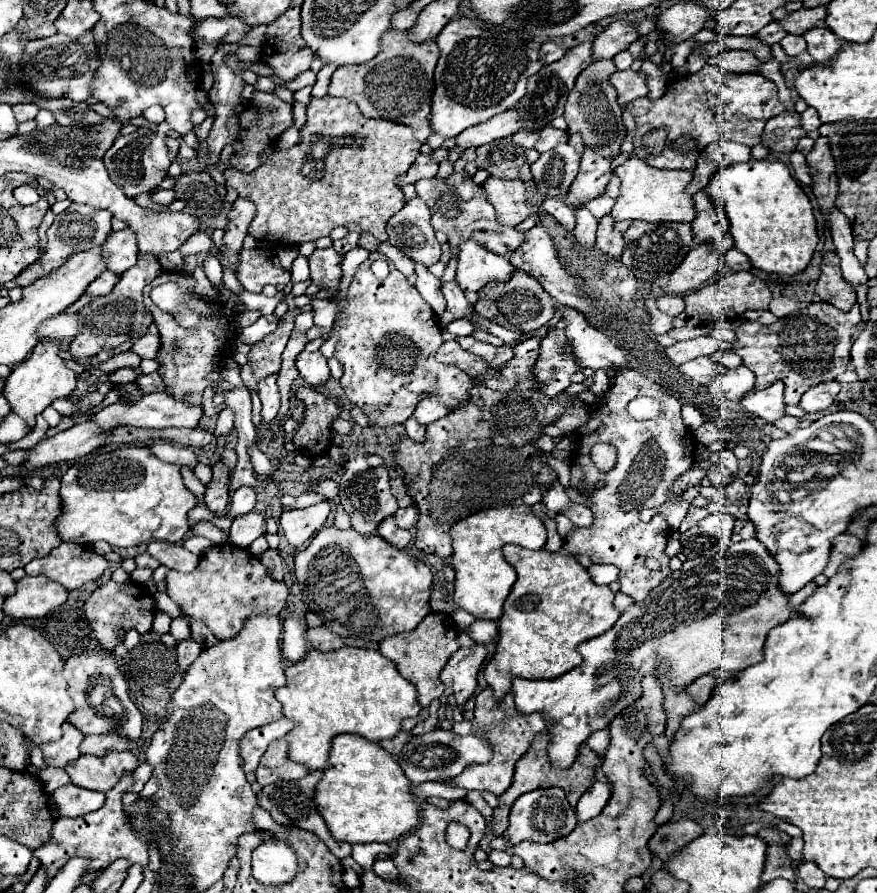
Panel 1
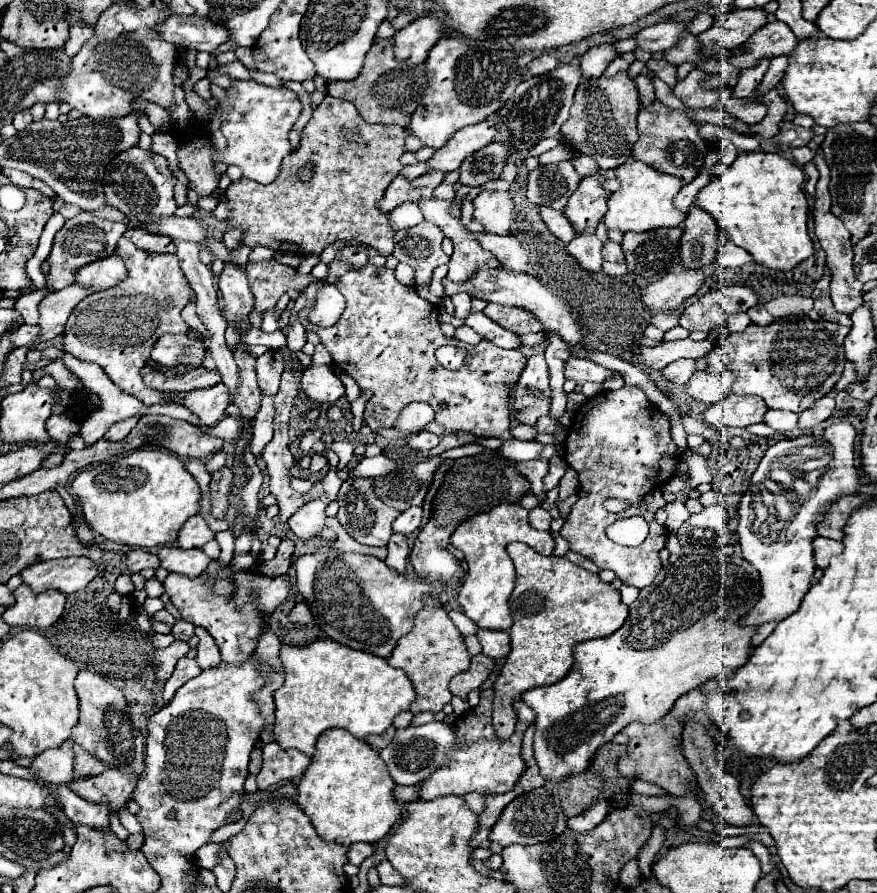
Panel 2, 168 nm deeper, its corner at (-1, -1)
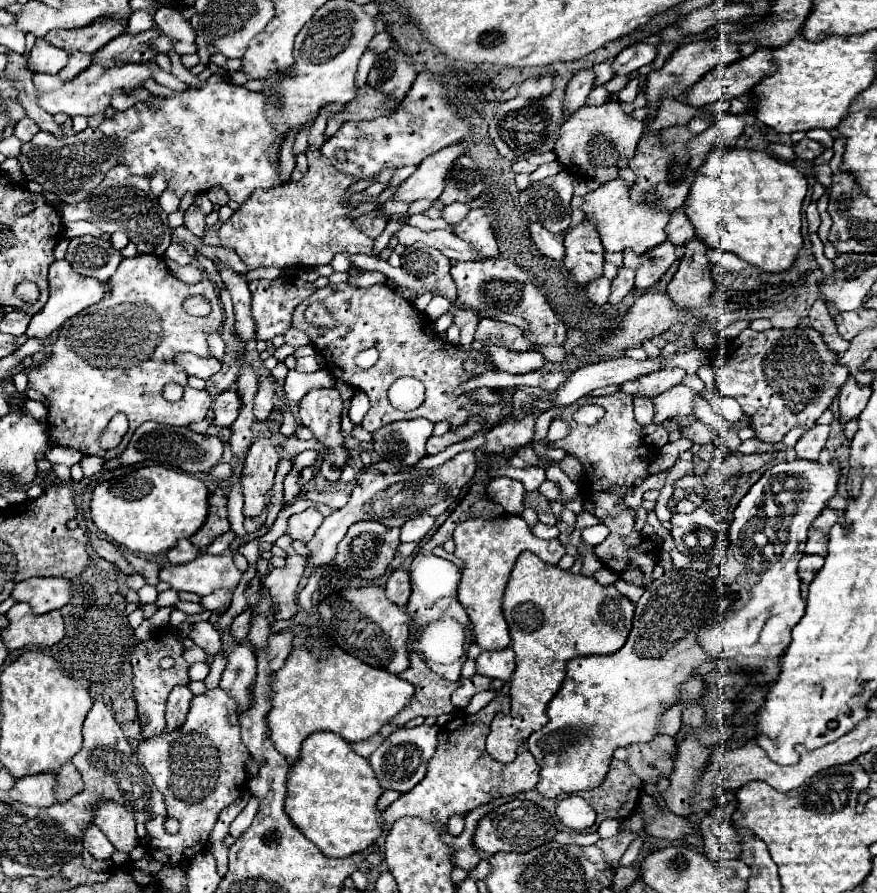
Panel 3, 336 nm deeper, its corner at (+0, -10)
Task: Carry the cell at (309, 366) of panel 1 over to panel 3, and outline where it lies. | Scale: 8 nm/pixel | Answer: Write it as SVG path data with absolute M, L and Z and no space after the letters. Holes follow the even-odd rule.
M330 387L330 389L312 389L300 401L300 421L316 435L316 439L324 447L330 449L330 455L324 459L322 469L320 469L320 473L328 481L338 481L340 471L342 471L338 467L346 465L346 461L348 461L348 453L346 453L346 447L344 447L344 435L342 435L342 429L340 429L340 415L342 415L342 399L340 399L338 389L334 389L334 387Z

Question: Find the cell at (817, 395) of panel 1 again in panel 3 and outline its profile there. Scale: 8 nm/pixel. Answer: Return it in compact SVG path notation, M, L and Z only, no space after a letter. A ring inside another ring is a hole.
M816 423L812 429L808 429L796 443L796 457L802 459L818 459L820 449L824 447L826 439L830 433L830 425L820 425Z

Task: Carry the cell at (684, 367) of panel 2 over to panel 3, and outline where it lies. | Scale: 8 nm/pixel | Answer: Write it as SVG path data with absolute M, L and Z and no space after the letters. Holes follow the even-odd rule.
M662 369L662 371L646 375L644 379L636 379L636 381L628 381L628 383L620 385L620 391L628 393L628 395L640 393L644 397L656 397L660 393L666 393L674 385L682 383L684 375L686 375L686 371L682 371L682 369Z

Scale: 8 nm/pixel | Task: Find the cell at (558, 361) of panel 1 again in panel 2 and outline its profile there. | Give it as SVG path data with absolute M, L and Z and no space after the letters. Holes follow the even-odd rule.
M543 354L529 358L517 386L515 386L515 422L533 426L541 416L549 414L549 368Z

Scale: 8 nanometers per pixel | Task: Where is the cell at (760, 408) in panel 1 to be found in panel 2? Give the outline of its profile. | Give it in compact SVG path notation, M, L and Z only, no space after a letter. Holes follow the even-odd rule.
M727 394L721 402L705 408L701 418L703 418L703 422L707 422L715 428L723 428L723 426L747 428L751 424L761 422L765 412L767 412L767 406L759 396Z

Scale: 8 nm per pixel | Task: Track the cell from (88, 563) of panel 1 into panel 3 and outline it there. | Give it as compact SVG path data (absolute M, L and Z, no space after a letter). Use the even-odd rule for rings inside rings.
M30 577L12 591L16 601L26 601L34 613L42 615L64 607L74 597L72 581L66 577Z

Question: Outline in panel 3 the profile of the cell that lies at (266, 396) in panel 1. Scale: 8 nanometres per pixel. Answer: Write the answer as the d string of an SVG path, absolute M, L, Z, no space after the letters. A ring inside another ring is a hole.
M258 435L246 453L242 491L244 491L244 517L258 517L264 509L264 493L272 489L276 465L280 455L270 437Z

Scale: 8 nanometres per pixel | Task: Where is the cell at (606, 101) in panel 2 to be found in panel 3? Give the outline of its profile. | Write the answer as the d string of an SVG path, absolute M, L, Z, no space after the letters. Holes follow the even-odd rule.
M614 99L602 105L584 105L578 111L570 113L566 117L566 123L562 123L562 133L554 147L554 153L562 167L576 177L606 183L616 179L620 169L628 167L642 133L644 123L628 115Z

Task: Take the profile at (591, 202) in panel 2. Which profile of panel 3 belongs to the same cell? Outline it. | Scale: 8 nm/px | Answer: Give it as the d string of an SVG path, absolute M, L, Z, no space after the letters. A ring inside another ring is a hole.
M584 219L564 235L566 257L564 265L570 269L578 285L588 285L592 279L602 275L604 247L598 239L598 231L592 219Z

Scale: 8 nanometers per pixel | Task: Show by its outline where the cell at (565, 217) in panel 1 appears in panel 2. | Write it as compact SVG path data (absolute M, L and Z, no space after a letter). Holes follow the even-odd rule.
M541 206L539 214L541 214L541 218L543 218L547 230L549 230L555 238L559 238L559 240L565 242L565 244L571 242L571 240L575 238L575 230L573 230L573 226L567 222L567 218L565 218L561 212L551 210L549 206Z

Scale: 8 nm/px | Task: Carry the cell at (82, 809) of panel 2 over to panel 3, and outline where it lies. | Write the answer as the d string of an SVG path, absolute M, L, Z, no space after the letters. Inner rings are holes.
M88 823L86 829L84 829L84 849L94 859L110 859L112 851L114 851L114 845L94 823Z

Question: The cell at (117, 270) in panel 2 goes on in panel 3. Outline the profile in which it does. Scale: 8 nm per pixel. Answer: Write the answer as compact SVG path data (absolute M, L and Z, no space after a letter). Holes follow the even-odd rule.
M64 259L54 261L50 265L48 285L50 285L50 299L44 305L44 309L38 311L32 317L32 321L28 325L28 331L26 331L28 337L46 337L46 335L50 335L52 331L60 329L66 319L70 319L70 317L78 315L80 311L84 311L86 307L102 301L102 295L104 295L104 283L100 283L98 279L90 279L90 277L84 277L84 275L79 275L76 271L72 271L70 263L66 263Z

